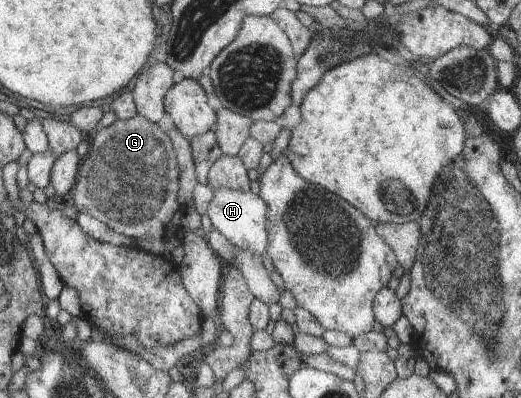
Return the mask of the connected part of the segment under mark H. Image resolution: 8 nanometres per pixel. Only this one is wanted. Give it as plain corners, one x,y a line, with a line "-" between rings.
218,188
213,190
213,199
207,209
212,225
236,248
262,256
267,252
269,244
269,229
267,228
268,208
266,202
248,190
231,190

